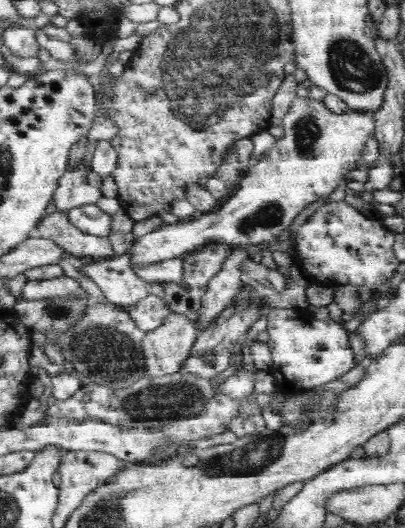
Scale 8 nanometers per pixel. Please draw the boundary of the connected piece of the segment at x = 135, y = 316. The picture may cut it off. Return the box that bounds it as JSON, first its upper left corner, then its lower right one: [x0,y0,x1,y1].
[126,295,171,332]

